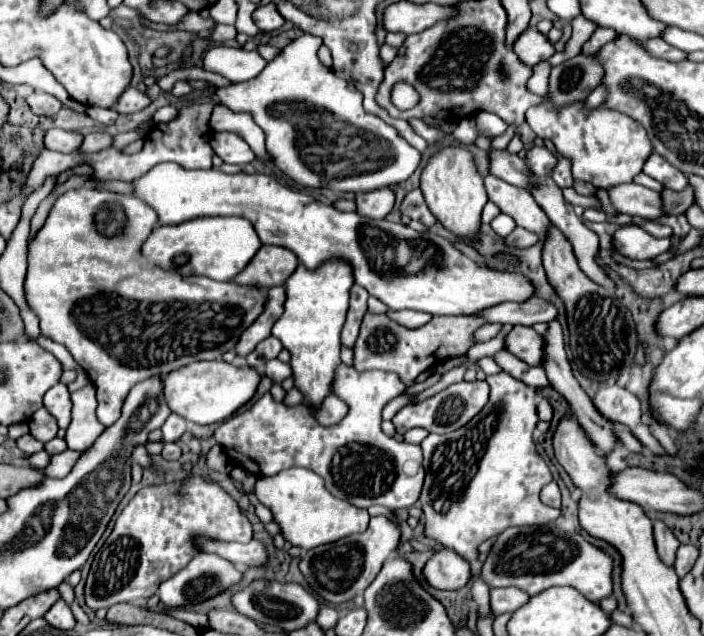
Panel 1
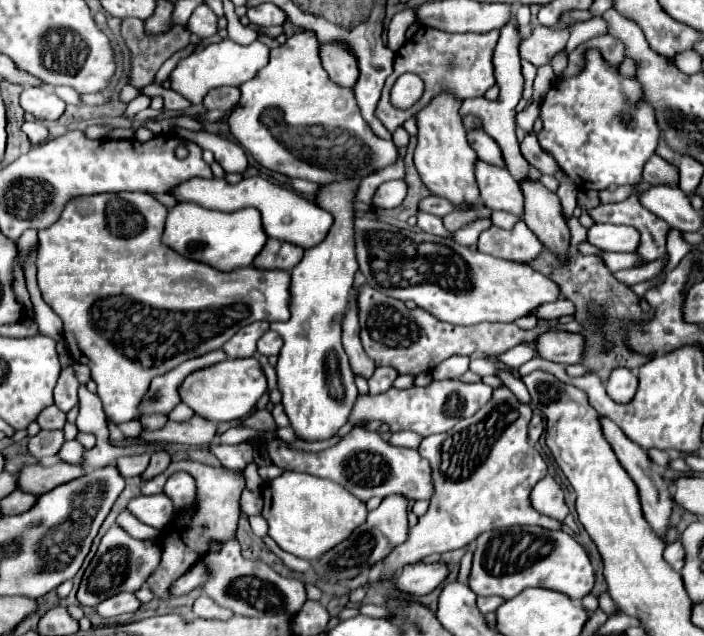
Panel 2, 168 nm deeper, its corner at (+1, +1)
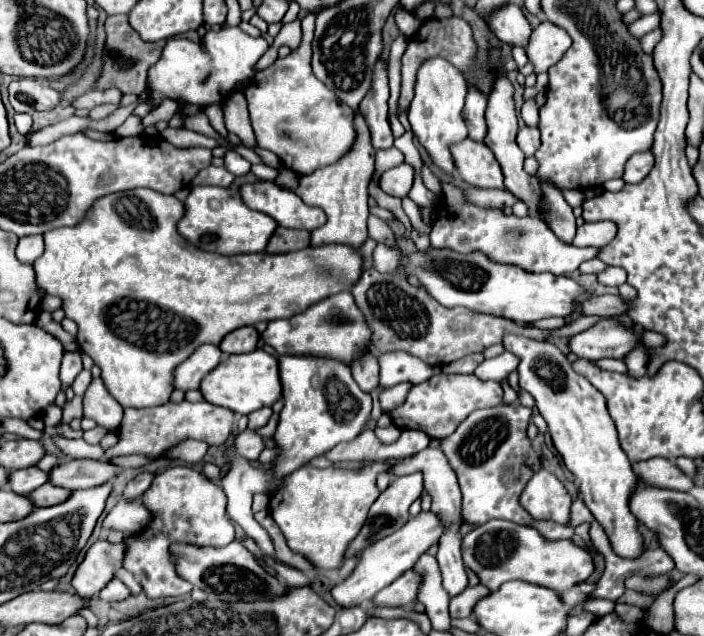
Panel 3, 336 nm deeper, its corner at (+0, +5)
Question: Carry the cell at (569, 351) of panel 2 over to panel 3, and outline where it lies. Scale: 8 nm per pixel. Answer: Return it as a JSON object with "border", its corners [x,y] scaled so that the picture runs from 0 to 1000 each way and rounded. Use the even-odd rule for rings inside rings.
{"border":[[[871,500],[851,503],[837,519],[811,531],[811,550],[831,566],[885,563],[911,538],[911,519],[893,516]]]}

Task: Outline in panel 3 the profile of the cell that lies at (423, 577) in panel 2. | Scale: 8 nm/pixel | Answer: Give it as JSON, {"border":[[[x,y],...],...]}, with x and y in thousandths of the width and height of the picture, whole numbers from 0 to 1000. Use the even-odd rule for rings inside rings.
{"border":[[[578,896],[572,906],[567,906],[558,918],[553,918],[550,925],[544,925],[533,940],[530,950],[533,953],[581,953],[589,937],[592,937],[592,925],[595,925],[595,906],[587,896]]]}

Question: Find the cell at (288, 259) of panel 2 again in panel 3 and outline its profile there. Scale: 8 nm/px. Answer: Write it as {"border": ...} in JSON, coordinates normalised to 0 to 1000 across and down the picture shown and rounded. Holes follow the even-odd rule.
{"border":[[[393,358],[379,384],[382,399],[402,399],[402,396],[419,396],[439,387],[442,365],[439,362],[413,362],[413,358]]]}

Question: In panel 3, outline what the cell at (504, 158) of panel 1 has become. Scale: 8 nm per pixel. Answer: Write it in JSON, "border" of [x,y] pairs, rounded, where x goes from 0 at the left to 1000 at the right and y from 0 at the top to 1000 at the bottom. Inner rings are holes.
{"border":[[[672,132],[663,135],[663,154],[661,154],[661,170],[658,170],[658,186],[666,201],[666,217],[672,220],[686,220],[692,198],[689,198],[689,167],[692,154],[686,145],[680,145]]]}

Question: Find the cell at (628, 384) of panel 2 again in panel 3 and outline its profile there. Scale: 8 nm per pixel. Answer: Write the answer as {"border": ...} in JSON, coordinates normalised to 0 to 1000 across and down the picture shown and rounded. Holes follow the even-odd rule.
{"border":[[[911,544],[911,547],[902,547],[896,557],[891,557],[885,563],[891,579],[893,579],[893,588],[899,594],[908,594],[919,585],[919,550],[922,550],[919,544]]]}

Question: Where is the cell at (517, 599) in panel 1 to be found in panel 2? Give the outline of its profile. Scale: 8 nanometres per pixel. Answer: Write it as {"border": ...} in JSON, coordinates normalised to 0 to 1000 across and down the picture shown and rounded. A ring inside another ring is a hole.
{"border":[[[693,937],[693,940],[679,940],[679,956],[685,965],[693,965],[693,962],[702,962],[707,959],[707,953],[713,953],[716,940],[707,940],[707,937]]]}

